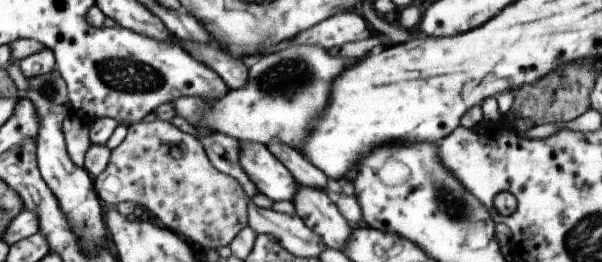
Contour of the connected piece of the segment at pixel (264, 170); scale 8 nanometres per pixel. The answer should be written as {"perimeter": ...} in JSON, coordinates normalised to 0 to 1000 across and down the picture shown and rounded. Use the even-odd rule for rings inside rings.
{"perimeter":[[[395,538],[395,611],[429,737],[452,771],[485,771],[493,702],[485,664],[434,546]]]}

